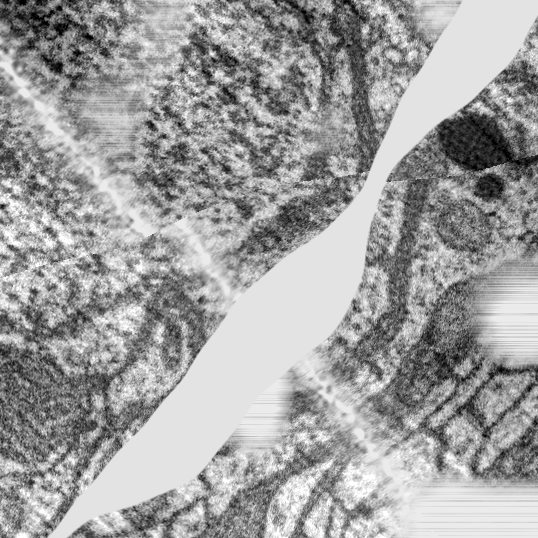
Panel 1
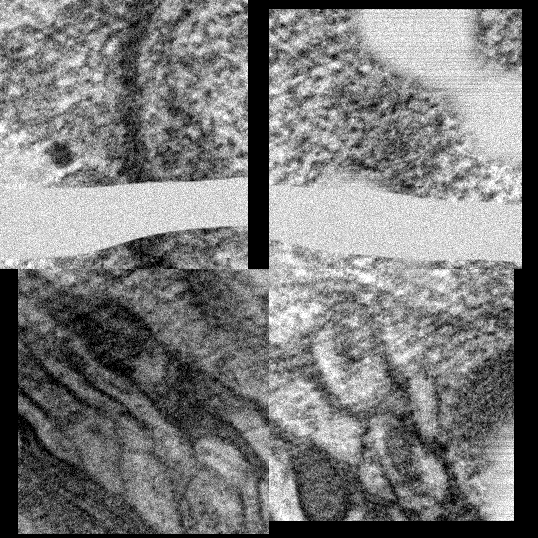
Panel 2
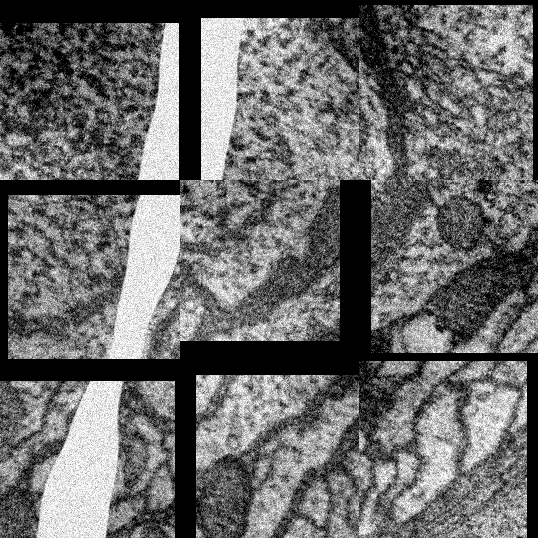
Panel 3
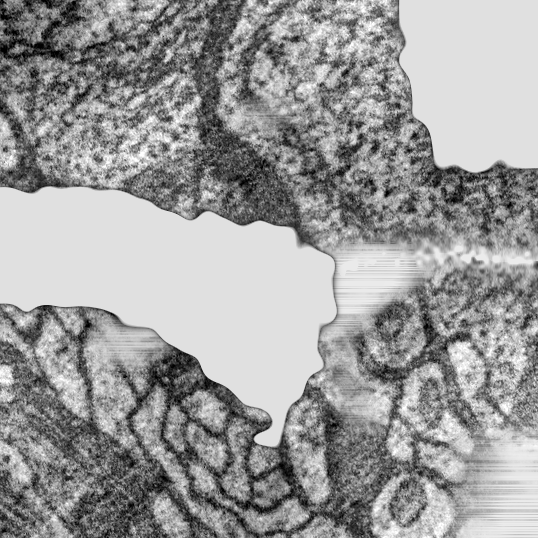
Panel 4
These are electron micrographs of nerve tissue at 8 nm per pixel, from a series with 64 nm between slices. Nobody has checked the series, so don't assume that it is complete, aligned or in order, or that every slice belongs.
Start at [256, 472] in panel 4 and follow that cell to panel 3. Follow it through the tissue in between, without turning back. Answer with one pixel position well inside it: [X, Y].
[315, 503]

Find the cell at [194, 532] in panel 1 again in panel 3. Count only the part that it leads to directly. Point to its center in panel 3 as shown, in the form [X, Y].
[161, 496]

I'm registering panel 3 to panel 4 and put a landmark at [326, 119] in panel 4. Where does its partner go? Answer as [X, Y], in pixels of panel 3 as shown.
[308, 163]

